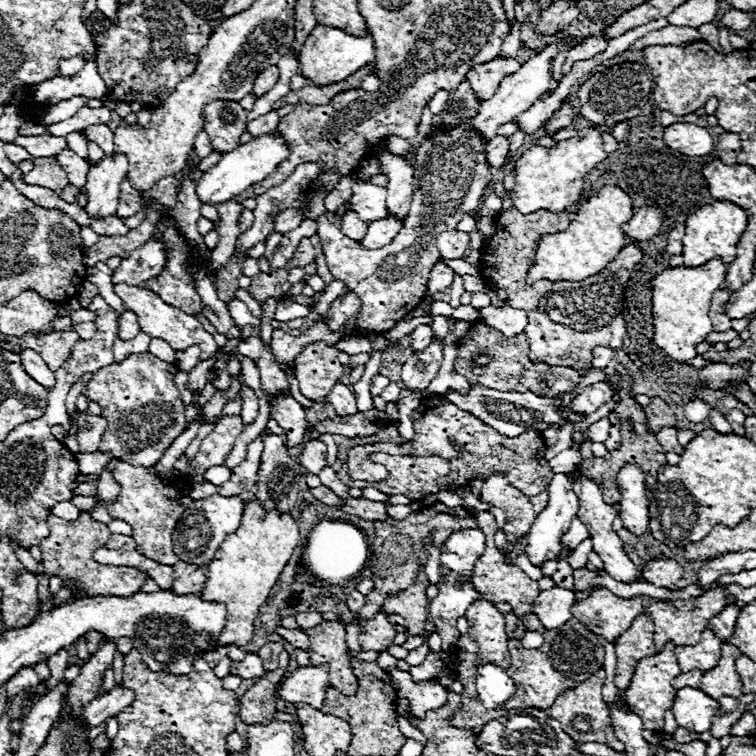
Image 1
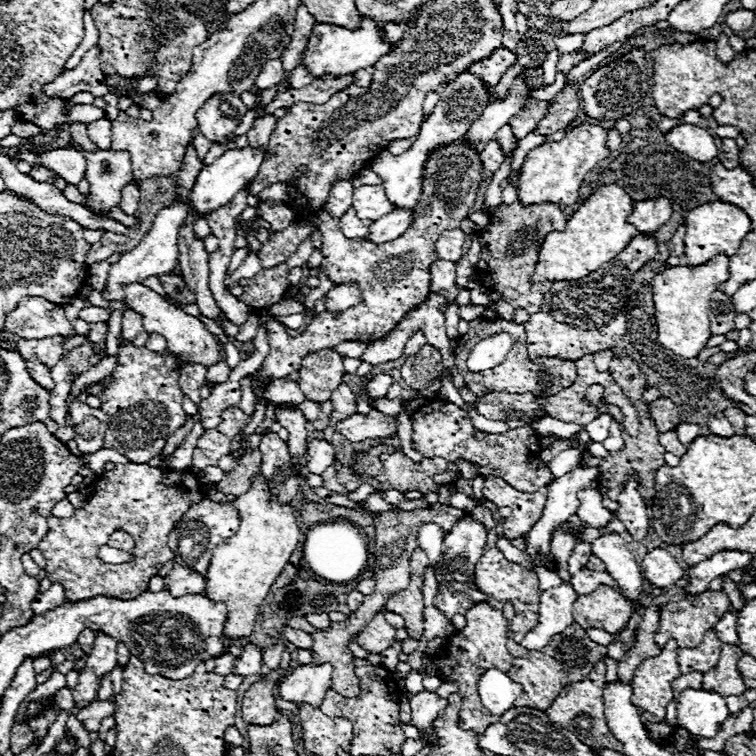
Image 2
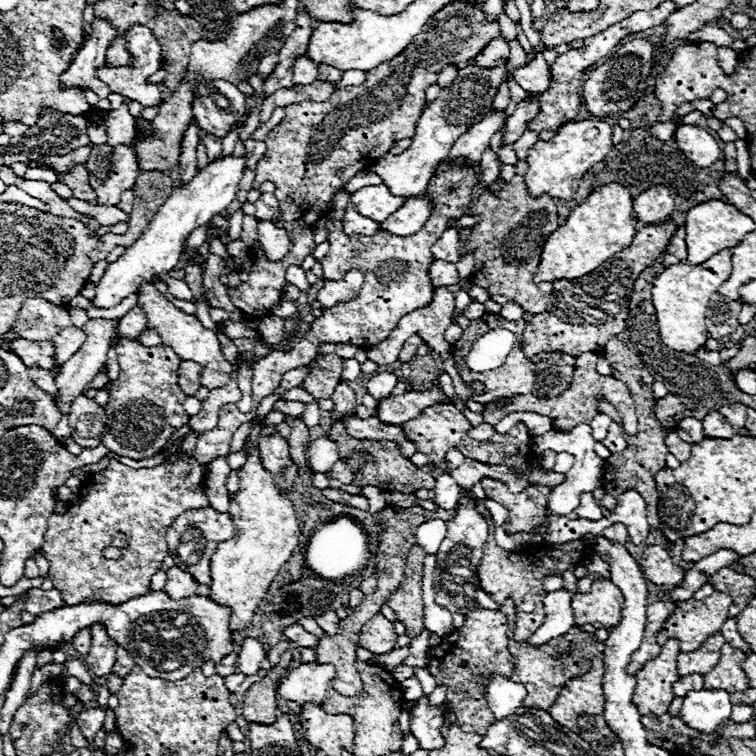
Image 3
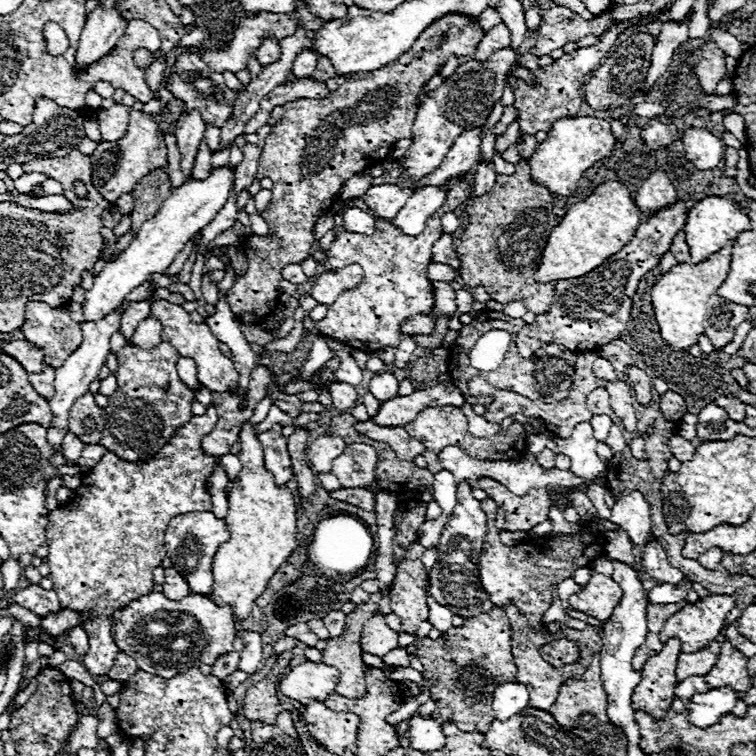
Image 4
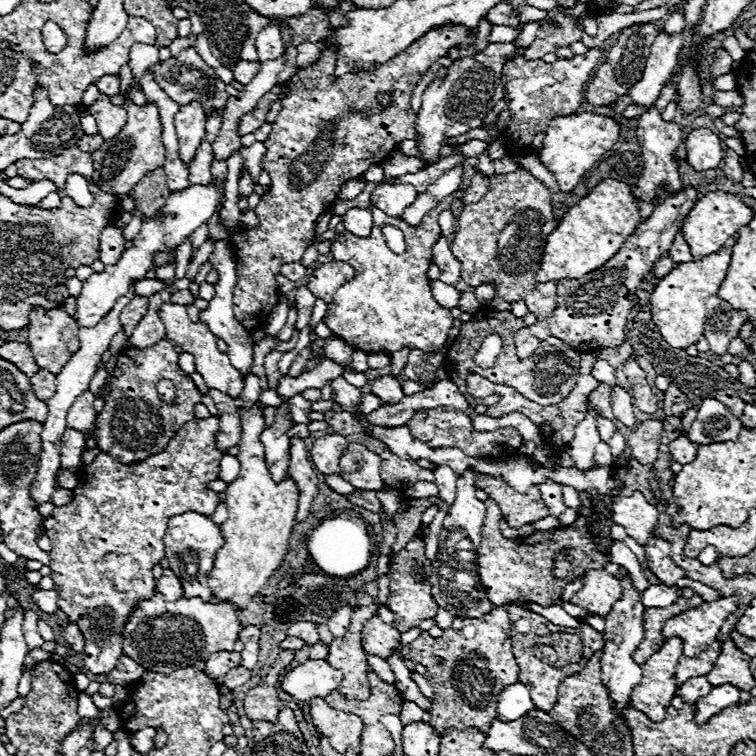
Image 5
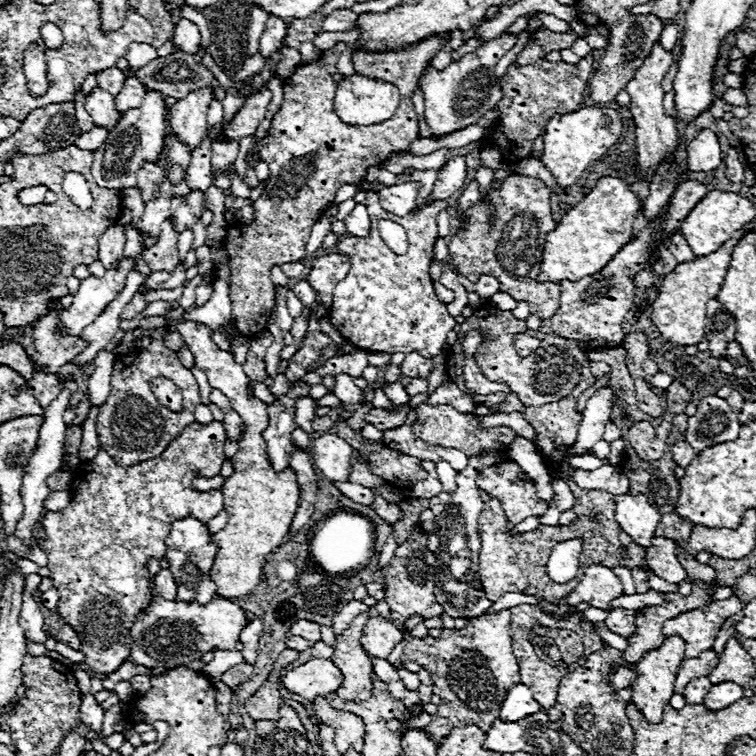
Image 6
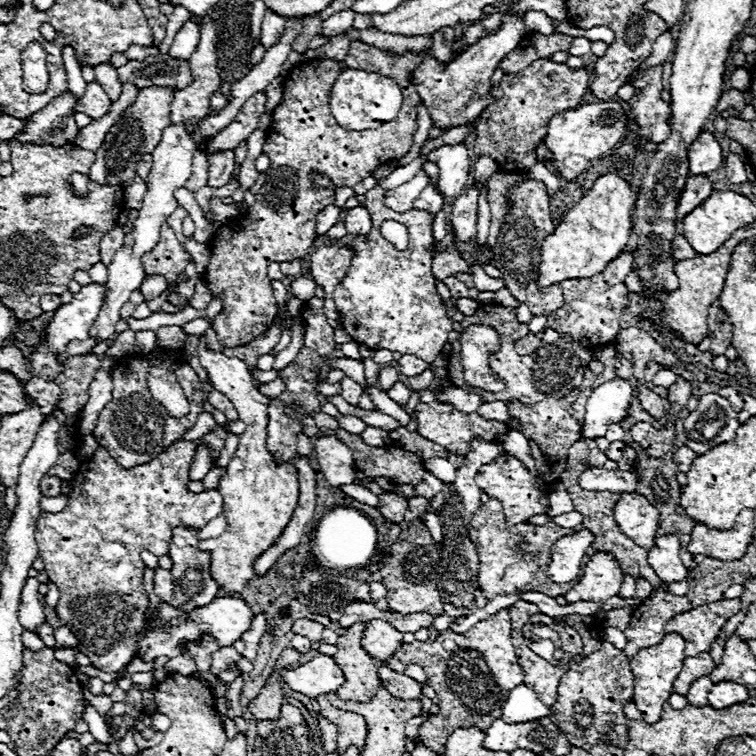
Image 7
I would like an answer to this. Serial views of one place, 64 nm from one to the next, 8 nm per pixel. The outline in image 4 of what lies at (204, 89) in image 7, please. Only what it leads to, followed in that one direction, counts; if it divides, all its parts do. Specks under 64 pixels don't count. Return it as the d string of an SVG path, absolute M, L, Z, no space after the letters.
M188 110L180 120L178 120L178 152L180 152L180 170L186 178L192 178L192 168L196 160L198 146L204 136L204 120L196 110Z

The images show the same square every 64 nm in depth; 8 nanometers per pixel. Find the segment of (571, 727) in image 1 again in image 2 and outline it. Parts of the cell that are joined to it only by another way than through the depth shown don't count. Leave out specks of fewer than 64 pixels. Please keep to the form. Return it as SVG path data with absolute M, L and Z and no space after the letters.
M600 660L600 664L596 664L596 668L582 682L568 684L560 692L560 696L554 700L554 704L546 710L546 714L550 716L552 722L556 722L562 728L566 728L568 732L576 734L576 738L580 742L584 742L588 746L596 746L596 748L610 748L610 750L622 752L622 744L612 736L612 732L606 724L606 716L604 716L604 700L602 700L604 674L606 674L606 664Z

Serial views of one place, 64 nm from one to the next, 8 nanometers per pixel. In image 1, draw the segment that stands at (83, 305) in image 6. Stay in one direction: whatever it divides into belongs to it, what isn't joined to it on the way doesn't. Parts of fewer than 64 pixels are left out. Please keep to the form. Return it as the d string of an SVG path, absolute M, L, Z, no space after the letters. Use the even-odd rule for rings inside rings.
M270 132L260 138L252 138L248 144L240 144L236 150L222 154L220 162L202 174L196 186L196 194L200 202L208 202L208 204L212 202L222 204L226 200L232 200L240 192L248 190L252 184L268 178L280 166L280 162L284 162L288 156L290 156L290 146L286 146L286 142L278 134ZM148 240L144 248L132 252L132 256L120 264L120 268L112 274L112 282L114 284L126 282L126 284L138 286L140 282L162 274L164 264L166 264L166 256L164 256L162 244Z

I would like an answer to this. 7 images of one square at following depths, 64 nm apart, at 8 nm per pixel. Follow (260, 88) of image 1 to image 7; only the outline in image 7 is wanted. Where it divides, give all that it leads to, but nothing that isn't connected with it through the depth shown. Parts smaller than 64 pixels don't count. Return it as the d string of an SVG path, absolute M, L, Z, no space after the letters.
M266 10L266 16L264 16L264 22L262 22L262 40L260 40L266 50L272 48L272 44L278 42L280 34L284 32L284 24L286 24L284 16L278 16L272 10Z

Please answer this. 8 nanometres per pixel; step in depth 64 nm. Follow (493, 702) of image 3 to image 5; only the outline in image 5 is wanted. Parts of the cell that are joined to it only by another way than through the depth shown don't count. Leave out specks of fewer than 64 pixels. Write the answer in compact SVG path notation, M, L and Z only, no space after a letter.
M516 682L506 686L500 694L498 694L498 702L496 702L496 712L500 720L516 720L520 716L524 716L528 710L532 710L532 698L530 692L524 684Z

